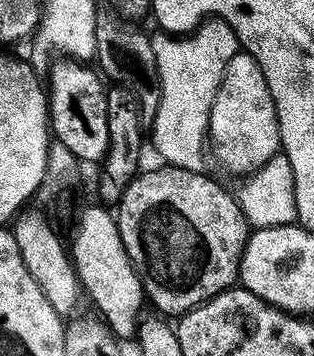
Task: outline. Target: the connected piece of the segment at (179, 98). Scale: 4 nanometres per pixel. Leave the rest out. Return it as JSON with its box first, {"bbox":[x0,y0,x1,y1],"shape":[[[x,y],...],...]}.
{"bbox":[151,18,239,171],"shape":[[[219,18],[206,19],[196,31],[180,37],[168,33],[152,36],[155,61],[158,62],[158,76],[161,79],[161,104],[151,128],[153,143],[166,164],[192,171],[202,170],[205,155],[207,159],[207,136],[209,134],[209,114],[215,93],[221,84],[223,69],[231,57],[235,57],[239,44],[231,25]]]}

